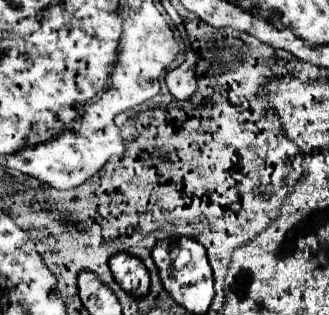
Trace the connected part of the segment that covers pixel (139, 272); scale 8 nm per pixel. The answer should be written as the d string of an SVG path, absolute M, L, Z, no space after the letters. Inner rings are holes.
M117 253L109 259L115 281L133 295L143 295L149 289L149 271L139 257L129 253Z

